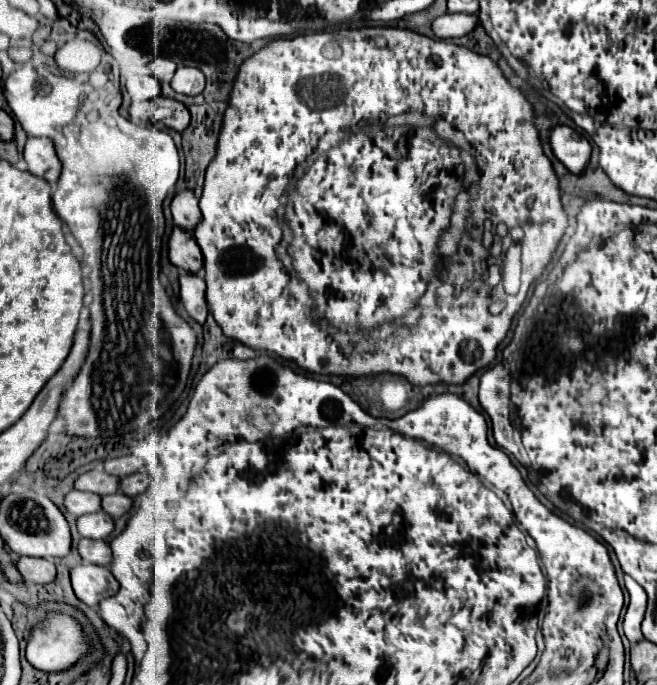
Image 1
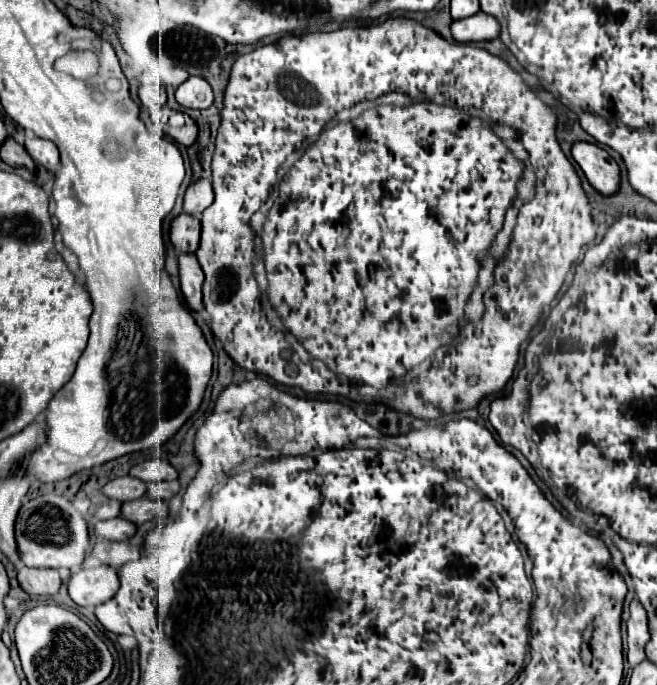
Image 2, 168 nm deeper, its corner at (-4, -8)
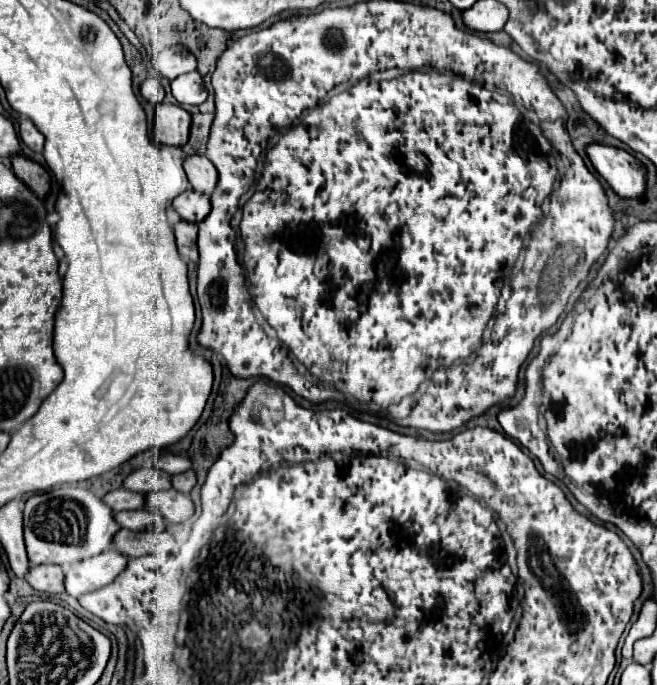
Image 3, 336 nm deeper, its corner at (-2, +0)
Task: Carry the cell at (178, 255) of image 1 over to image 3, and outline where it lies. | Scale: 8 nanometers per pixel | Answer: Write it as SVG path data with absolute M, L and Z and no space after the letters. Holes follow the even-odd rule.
M184 190L176 200L174 208L180 214L180 218L190 222L202 222L202 218L210 212L210 194L202 194L196 190Z

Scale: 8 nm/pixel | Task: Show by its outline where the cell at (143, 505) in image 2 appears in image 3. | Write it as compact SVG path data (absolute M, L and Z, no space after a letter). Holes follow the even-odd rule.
M170 488L166 492L146 494L146 510L162 514L170 524L180 524L194 514L194 502L190 500L188 494Z

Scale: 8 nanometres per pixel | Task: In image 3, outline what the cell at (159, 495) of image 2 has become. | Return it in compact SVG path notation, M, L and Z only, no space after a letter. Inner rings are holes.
M188 470L188 472L182 472L182 474L172 476L172 488L176 488L178 492L190 494L190 490L194 486L196 486L196 472L194 470Z

